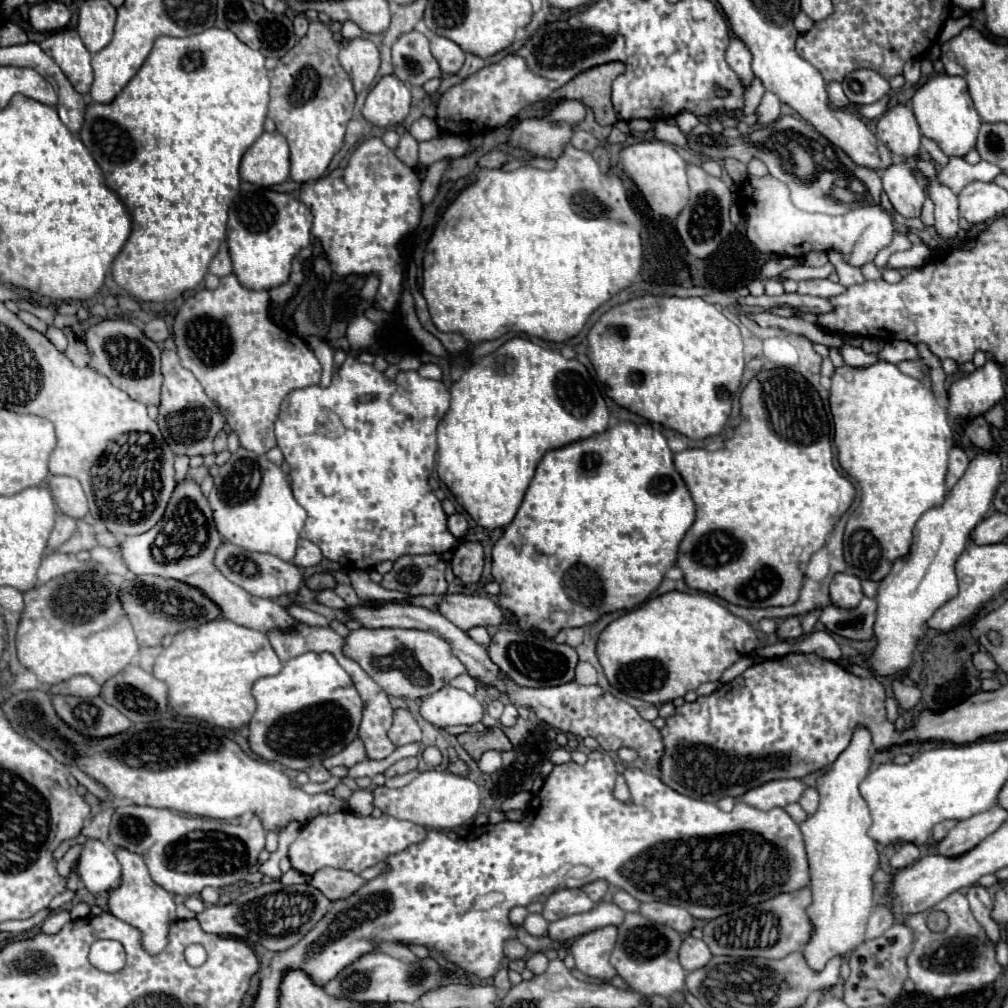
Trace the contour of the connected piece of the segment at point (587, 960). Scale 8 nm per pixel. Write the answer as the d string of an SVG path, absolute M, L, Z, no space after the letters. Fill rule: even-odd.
M606 926L586 936L580 936L572 942L570 952L576 960L576 968L590 978L600 978L610 982L616 976L616 970L610 966L610 952L616 944L616 928Z

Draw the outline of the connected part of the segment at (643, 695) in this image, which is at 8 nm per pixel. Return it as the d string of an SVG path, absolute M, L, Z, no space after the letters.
M666 592L610 622L598 636L596 654L612 688L660 706L684 696L690 690L696 690L704 682L720 680L726 668L756 650L756 642L758 638L754 628L746 620L730 614L710 596L698 592Z

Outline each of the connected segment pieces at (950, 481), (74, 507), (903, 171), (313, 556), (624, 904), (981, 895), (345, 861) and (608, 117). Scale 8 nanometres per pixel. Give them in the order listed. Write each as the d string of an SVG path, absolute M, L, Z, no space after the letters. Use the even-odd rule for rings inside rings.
M952 446L948 456L950 456L950 466L948 466L948 474L946 474L946 488L950 490L966 472L970 458L962 446Z
M50 476L48 488L58 504L58 508L70 518L84 518L88 514L86 494L76 478L70 476Z
M896 162L888 166L882 172L882 184L898 214L906 218L920 216L926 194L908 162Z
M298 540L298 550L296 550L296 556L292 560L296 566L308 568L308 566L320 564L320 560L322 560L322 552L320 552L320 548L314 542Z
M618 890L618 892L614 894L614 904L618 904L624 912L636 912L640 902L638 902L638 900L634 900L634 896L630 896L628 892Z
M972 886L968 888L968 902L970 902L970 908L974 912L974 918L980 922L980 926L986 930L986 936L998 944L1000 942L1000 926L998 922L994 922L994 918L990 916L992 914L992 908L994 908L994 900L992 896L988 894L986 888L982 886Z
M336 812L330 816L318 816L310 820L298 834L296 842L290 844L288 858L292 862L292 868L302 874L310 874L326 866L342 868L358 874L386 860L386 856L402 852L410 844L416 844L418 840L424 838L426 838L426 828L414 822L396 820L388 814L382 814L380 818L372 818L372 816L360 818L352 812Z
M608 62L594 68L588 68L574 76L568 84L552 92L552 104L558 100L582 100L588 108L594 110L596 120L602 126L616 124L616 112L610 100L612 94L612 82L616 76L624 72L622 62Z

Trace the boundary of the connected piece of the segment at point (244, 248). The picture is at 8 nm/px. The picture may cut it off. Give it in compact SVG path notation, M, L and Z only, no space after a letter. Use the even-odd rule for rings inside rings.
M268 188L240 192L228 212L228 248L234 274L250 290L270 290L288 282L292 258L310 244L312 212L294 196Z

